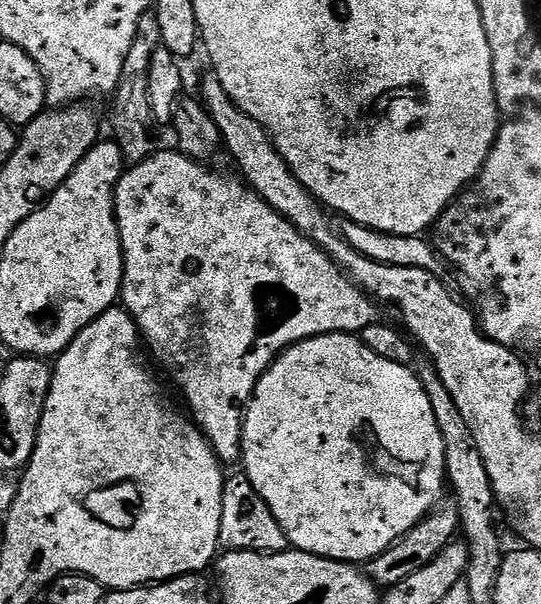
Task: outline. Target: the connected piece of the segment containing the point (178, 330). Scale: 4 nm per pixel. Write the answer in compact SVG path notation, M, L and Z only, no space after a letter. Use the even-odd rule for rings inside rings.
M158 150L147 155L145 160L131 163L123 171L114 191L114 213L122 243L120 304L138 324L141 343L150 347L155 362L174 379L175 386L182 391L189 415L206 435L206 441L214 448L218 459L223 465L230 466L233 460L235 463L242 459L242 421L246 406L254 397L256 386L262 375L270 369L270 365L287 348L299 344L301 340L310 340L313 336L327 336L333 332L358 334L369 324L379 323L380 316L379 305L334 263L334 259L323 248L317 248L296 225L285 220L276 210L272 210L272 206L268 206L268 202L264 202L264 198L260 198L245 180L237 175L229 176L226 172L213 172L208 167L210 166L186 156L179 150Z

